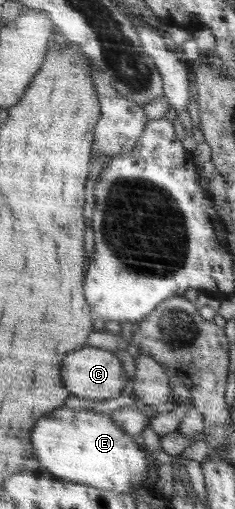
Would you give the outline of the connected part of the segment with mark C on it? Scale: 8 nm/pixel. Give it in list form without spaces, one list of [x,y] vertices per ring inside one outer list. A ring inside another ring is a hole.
[[[86,346],[66,356],[66,368],[62,368],[62,376],[66,376],[66,388],[70,388],[70,392],[74,392],[78,399],[91,399],[100,406],[108,406],[108,398],[116,400],[124,388],[124,382],[128,380],[124,367],[124,362],[110,350]]]

